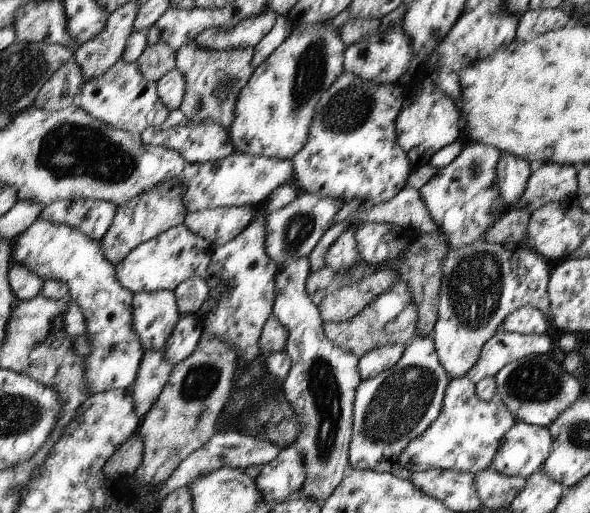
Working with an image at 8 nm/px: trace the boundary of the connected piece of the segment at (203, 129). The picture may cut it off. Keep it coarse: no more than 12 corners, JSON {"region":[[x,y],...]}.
{"region":[[180,108],[139,135],[189,163],[235,151],[219,123],[194,123]]}

